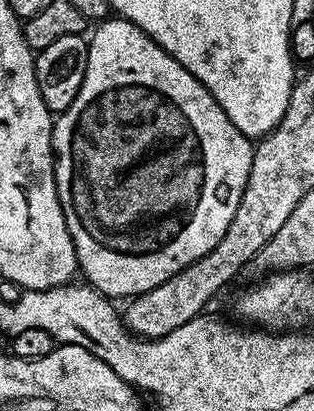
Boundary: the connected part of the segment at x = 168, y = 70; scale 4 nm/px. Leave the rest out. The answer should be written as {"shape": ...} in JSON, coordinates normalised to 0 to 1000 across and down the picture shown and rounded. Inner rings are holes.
{"shape":[[[341,46],[303,58],[296,71],[280,90],[280,163],[268,202],[255,202],[255,221],[242,221],[229,260],[182,277],[172,299],[172,433],[191,504],[236,584],[258,672],[274,672],[277,676],[264,676],[334,723],[424,727],[459,708],[484,708],[484,698],[510,698],[525,684],[548,679],[548,669],[586,659],[586,650],[662,620],[662,611],[675,611],[675,601],[688,601],[688,591],[713,582],[726,543],[739,543],[739,523],[752,523],[752,504],[764,504],[764,474],[777,474],[777,455],[790,445],[790,426],[809,394],[809,353],[799,336],[777,331],[752,299],[726,290],[682,234],[602,173],[573,163],[573,153],[561,153],[548,134],[525,129],[455,71],[433,66],[417,51],[385,46]]]}

